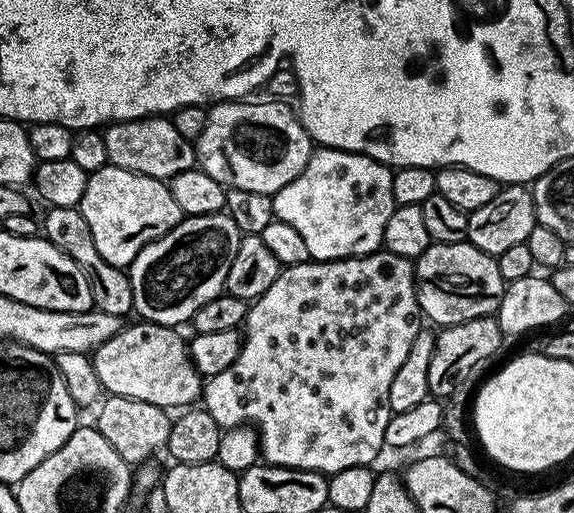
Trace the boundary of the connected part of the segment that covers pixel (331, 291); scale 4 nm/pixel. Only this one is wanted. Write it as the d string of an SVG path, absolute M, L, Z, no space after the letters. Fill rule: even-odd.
M384 251L369 253L366 257L348 257L342 261L314 261L312 259L298 265L286 265L281 274L259 295L256 301L248 306L243 326L241 350L227 371L219 371L219 375L208 378L203 385L203 408L219 423L222 430L237 429L248 425L257 430L259 457L264 464L288 469L302 469L332 475L339 471L347 471L347 467L360 465L372 466L373 460L386 448L385 436L390 419L389 396L391 382L395 380L395 371L403 367L403 359L407 359L407 351L411 351L411 343L415 343L415 335L423 328L423 314L417 302L417 283L415 265L405 257L391 255Z

